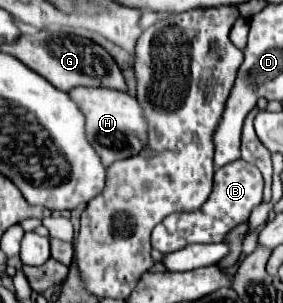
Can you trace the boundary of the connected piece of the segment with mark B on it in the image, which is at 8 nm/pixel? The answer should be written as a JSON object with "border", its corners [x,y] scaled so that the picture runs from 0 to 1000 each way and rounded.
{"border":[[[837,525],[781,558],[760,564],[753,630],[731,670],[696,703],[611,703],[583,716],[534,769],[534,809],[541,822],[569,835],[611,835],[647,822],[675,802],[788,802],[809,762],[823,762],[837,743],[873,736],[887,696],[922,670],[929,644],[929,584],[922,564],[908,564],[894,545],[866,538],[859,525]]]}

